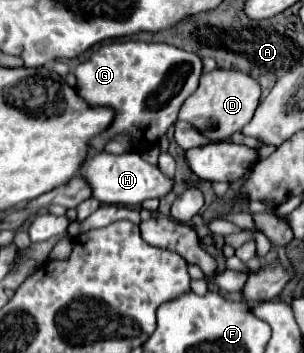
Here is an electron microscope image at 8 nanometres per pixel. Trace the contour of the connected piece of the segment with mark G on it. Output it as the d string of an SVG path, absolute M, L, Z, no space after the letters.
M128 40L128 42L112 42L112 44L100 46L100 50L96 50L86 62L82 62L74 68L74 74L76 74L76 90L88 104L112 106L116 110L116 120L112 122L108 132L104 132L104 136L96 136L92 140L92 146L96 150L102 150L106 140L110 140L112 136L130 134L136 142L134 150L142 152L158 142L158 138L168 130L168 126L176 122L176 116L178 116L184 100L192 92L196 92L198 78L202 74L202 62L196 54L184 52L170 44L148 44L148 42Z

